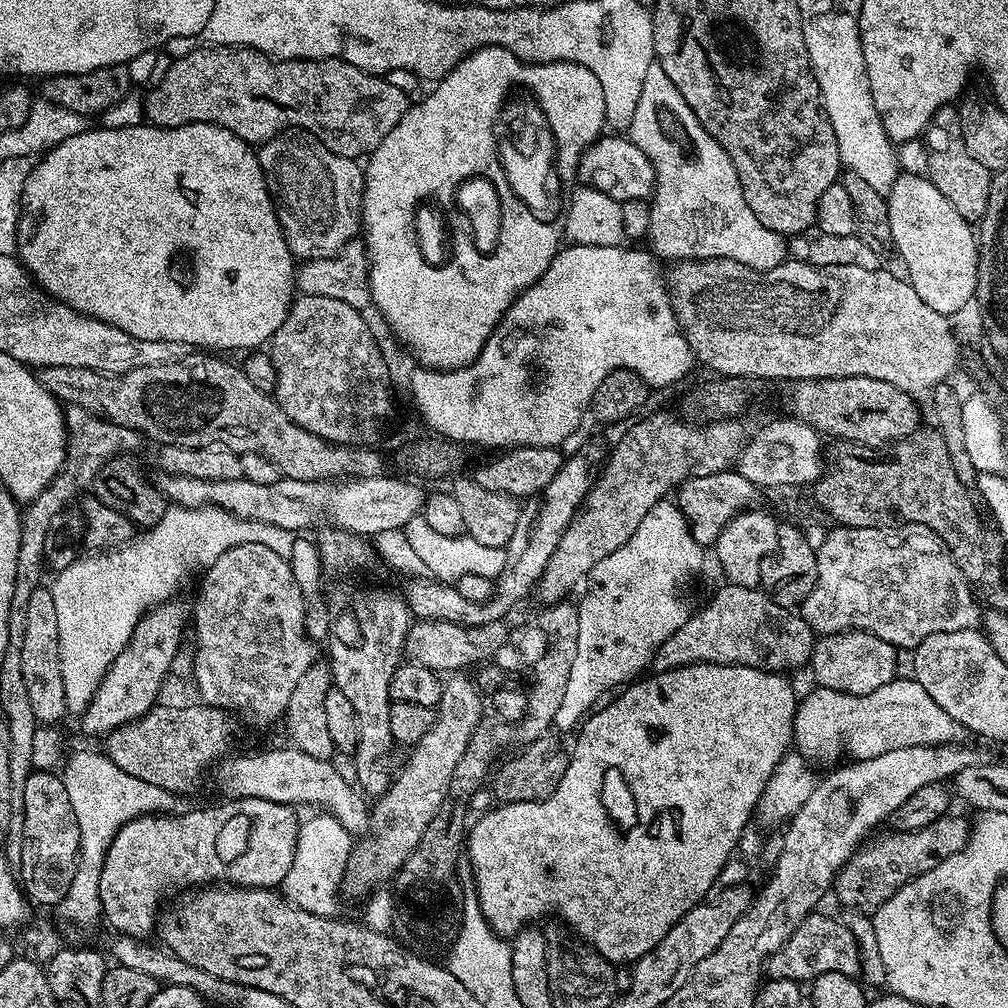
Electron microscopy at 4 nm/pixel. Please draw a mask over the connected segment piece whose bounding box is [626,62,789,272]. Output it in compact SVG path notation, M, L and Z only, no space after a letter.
M654 62L646 70L642 98L626 135L650 158L656 171L646 244L657 257L666 256L670 262L730 258L759 272L774 270L789 259L787 239L754 218L730 154L704 129L660 64Z

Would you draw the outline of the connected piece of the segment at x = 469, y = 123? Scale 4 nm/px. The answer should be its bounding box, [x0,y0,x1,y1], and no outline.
[362,46,606,372]

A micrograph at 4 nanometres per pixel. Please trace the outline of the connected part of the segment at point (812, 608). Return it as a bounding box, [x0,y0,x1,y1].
[798,524,981,650]

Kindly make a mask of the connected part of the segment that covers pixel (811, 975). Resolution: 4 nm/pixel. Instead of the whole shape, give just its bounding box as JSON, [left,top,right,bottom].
[766,910,861,982]

